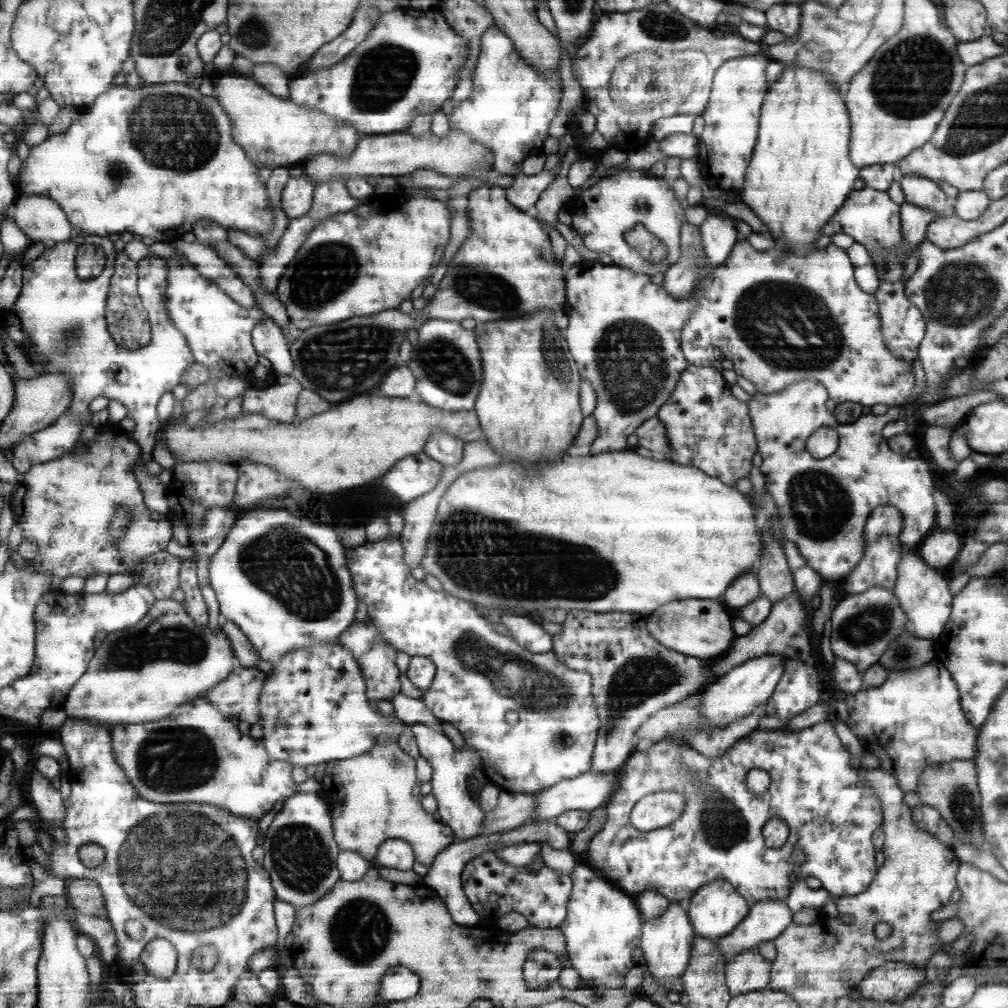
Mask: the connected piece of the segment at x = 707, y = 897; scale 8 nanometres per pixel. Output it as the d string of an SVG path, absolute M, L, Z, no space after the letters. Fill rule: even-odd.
M724 879L715 880L698 888L686 906L694 932L713 941L729 935L746 918L752 907L733 884Z

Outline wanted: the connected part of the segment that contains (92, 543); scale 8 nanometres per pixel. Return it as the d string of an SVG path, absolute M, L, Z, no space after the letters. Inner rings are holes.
M108 423L93 433L93 439L85 443L81 438L77 447L61 459L37 464L23 476L20 488L12 499L24 538L35 540L40 545L40 555L34 560L36 570L50 571L58 581L66 580L72 575L88 579L96 574L124 574L151 555L166 551L173 536L173 524L167 519L156 520L144 504L144 497L133 473L133 466L136 461L140 461L141 456L137 441L126 434L120 423ZM122 507L130 509L132 522L122 537L117 539L112 536L112 524Z

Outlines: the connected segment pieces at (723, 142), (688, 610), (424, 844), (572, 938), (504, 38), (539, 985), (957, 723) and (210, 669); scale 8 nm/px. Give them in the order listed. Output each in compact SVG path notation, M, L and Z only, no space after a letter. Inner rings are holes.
M758 53L758 56L741 56L722 63L713 78L714 94L710 95L709 104L701 114L705 127L697 138L701 150L696 158L702 180L709 188L734 192L745 188L746 175L760 134L760 106L763 106L768 90L768 64L770 60L762 53Z
M684 599L663 604L645 618L650 634L666 648L708 661L727 653L738 637L733 629L733 615L721 599Z
M398 742L379 744L365 755L339 762L330 761L325 764L326 770L324 770L324 776L322 776L322 786L328 792L326 794L328 803L334 807L334 836L343 851L358 853L362 858L370 861L377 856L377 848L382 843L388 839L400 839L409 841L413 845L417 861L429 867L434 862L436 855L456 840L453 829L445 823L440 824L434 816L426 814L420 806L420 798L412 794L414 786L418 784L418 780L416 780L416 759L404 754Z
M578 863L570 877L573 879L573 892L568 904L568 916L557 926L567 940L567 964L576 969L586 984L592 984L592 988L622 988L625 977L636 966L632 952L642 940L643 926L636 902L629 893L600 878L600 873L594 872L592 866L588 868Z
M497 26L485 32L474 74L472 96L447 116L449 127L465 132L472 141L484 145L492 153L492 170L506 176L516 175L528 157L538 157L545 148L548 128L562 94L558 76L550 80L542 76L517 52L512 38Z
M542 947L533 948L525 960L526 985L530 989L548 989L557 982L562 969L563 962L559 960L557 954Z
M934 658L932 662L926 663L925 666L917 668L916 670L910 670L910 672L890 672L890 676L882 683L882 686L878 688L864 688L862 687L858 692L847 693L845 696L845 703L848 710L848 718L845 720L847 727L859 738L859 741L863 747L872 752L880 765L877 769L882 769L884 772L889 772L894 776L897 783L905 792L914 792L918 788L921 774L926 771L932 765L940 765L944 762L958 761L958 760L975 760L976 754L974 754L974 744L977 744L978 729L974 727L971 721L968 719L966 712L961 704L961 696L958 696L960 689L956 686L957 681L952 680L950 671L946 670L946 667L942 665L937 658Z
M160 599L153 604L141 623L107 636L93 658L89 671L74 687L63 707L70 717L90 719L110 727L122 723L156 722L174 714L179 707L200 698L206 691L228 679L236 662L233 645L222 629L214 632L208 623L198 626L185 611L183 603Z

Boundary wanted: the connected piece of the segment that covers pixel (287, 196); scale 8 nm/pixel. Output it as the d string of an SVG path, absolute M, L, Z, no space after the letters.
M290 177L285 191L282 193L282 206L290 220L303 215L310 210L315 183L304 178Z

